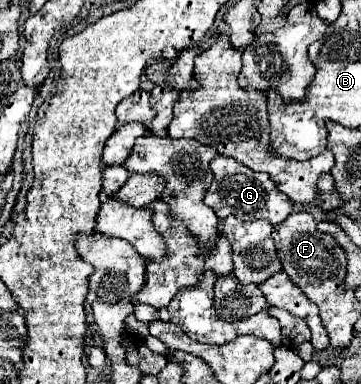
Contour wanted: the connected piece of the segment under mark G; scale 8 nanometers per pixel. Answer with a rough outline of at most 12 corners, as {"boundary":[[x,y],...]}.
{"boundary":[[227,155],[211,161],[203,201],[229,215],[279,225],[291,199],[267,173]]}

